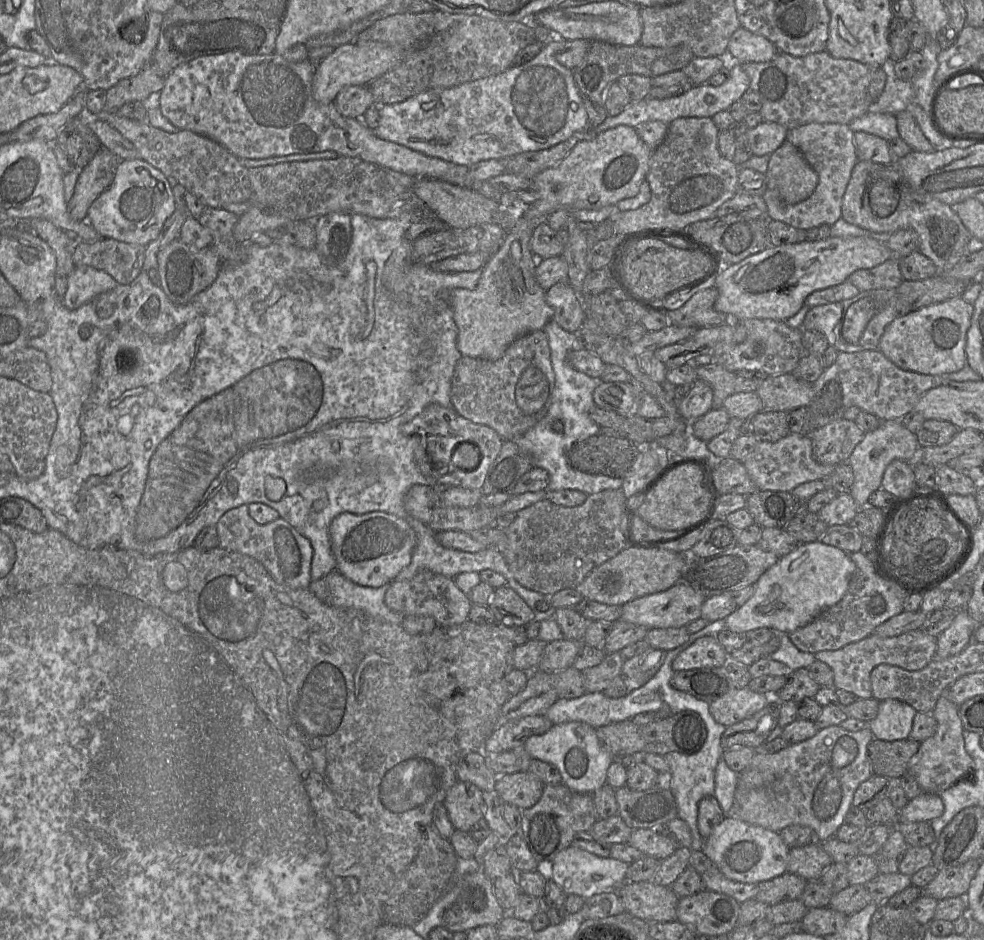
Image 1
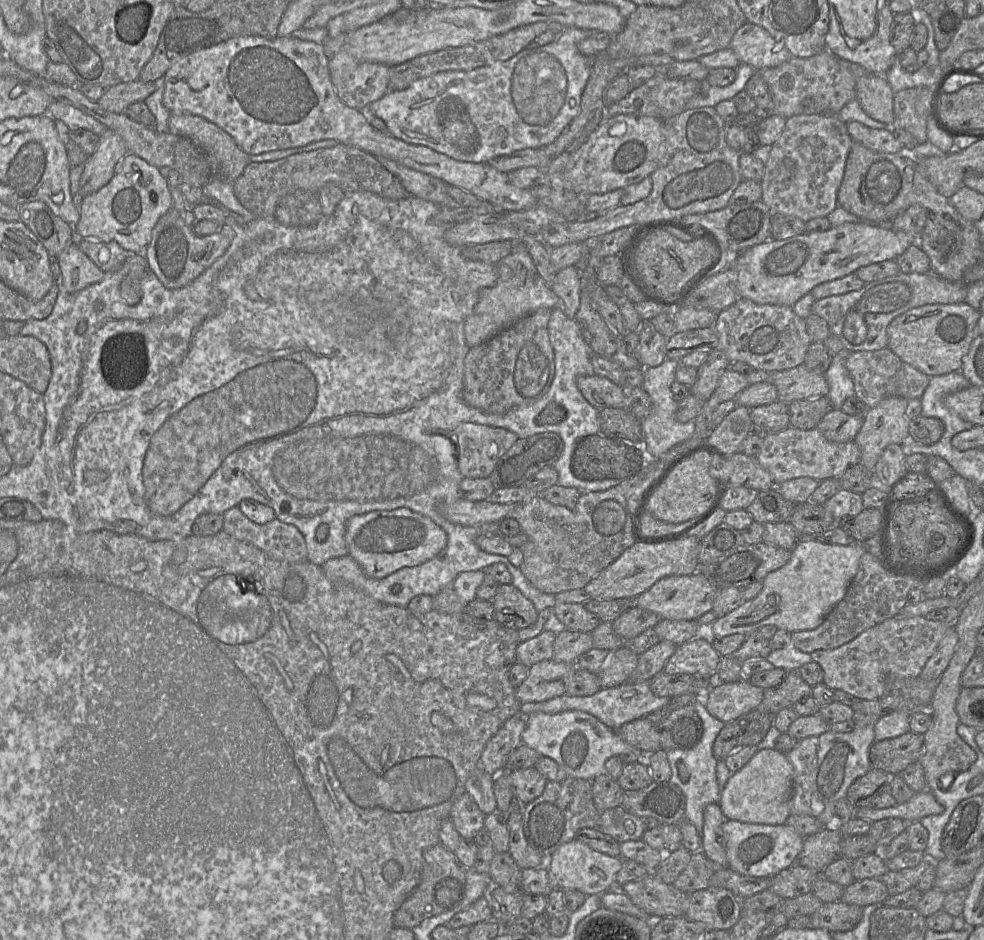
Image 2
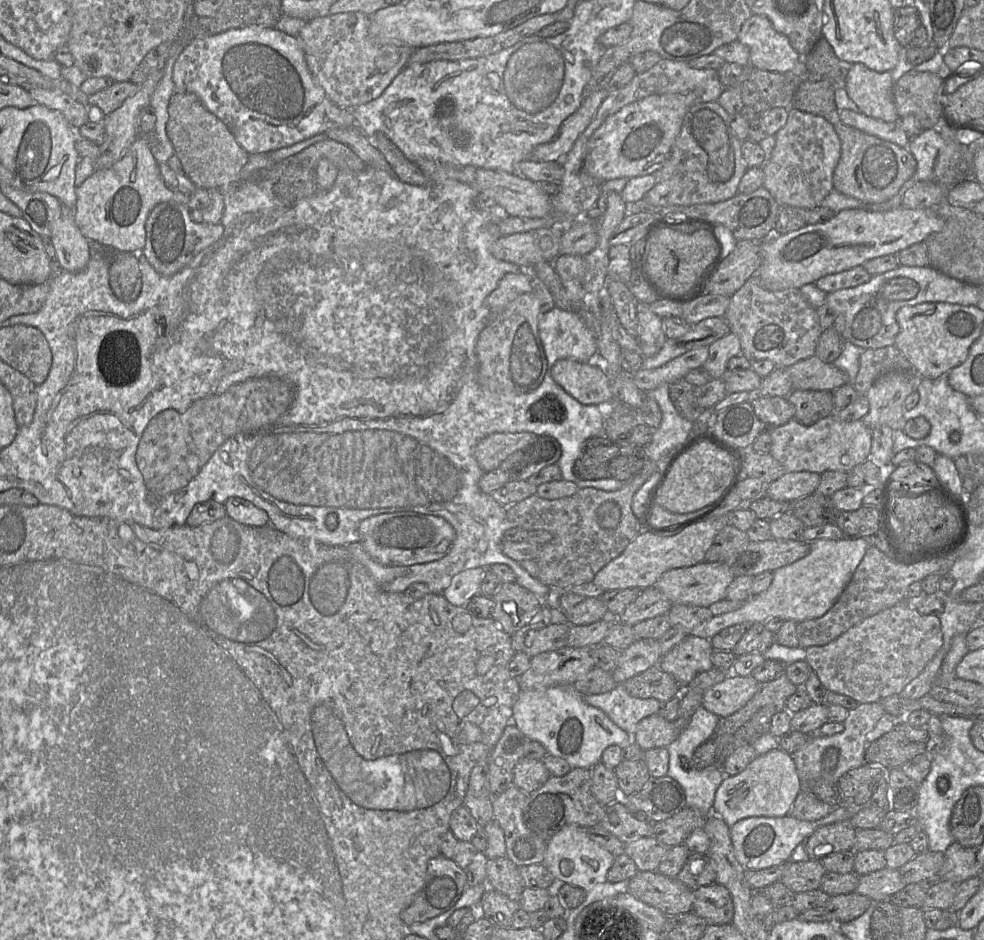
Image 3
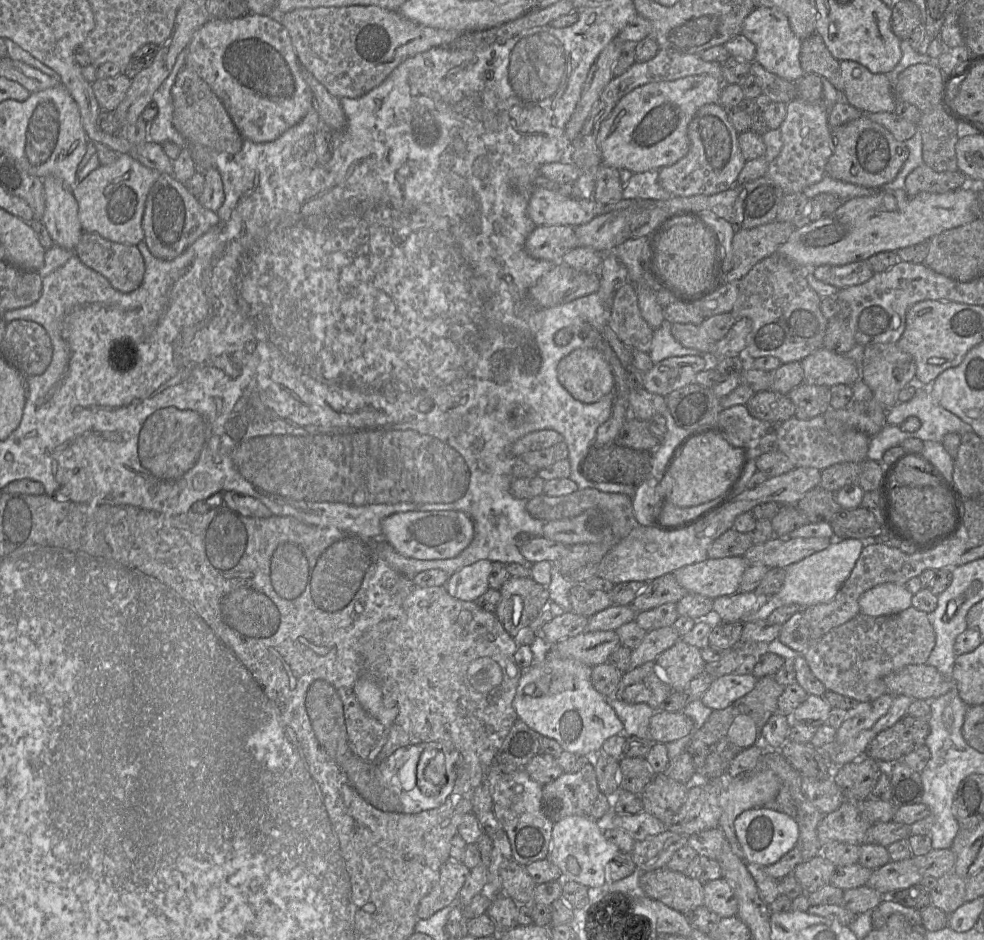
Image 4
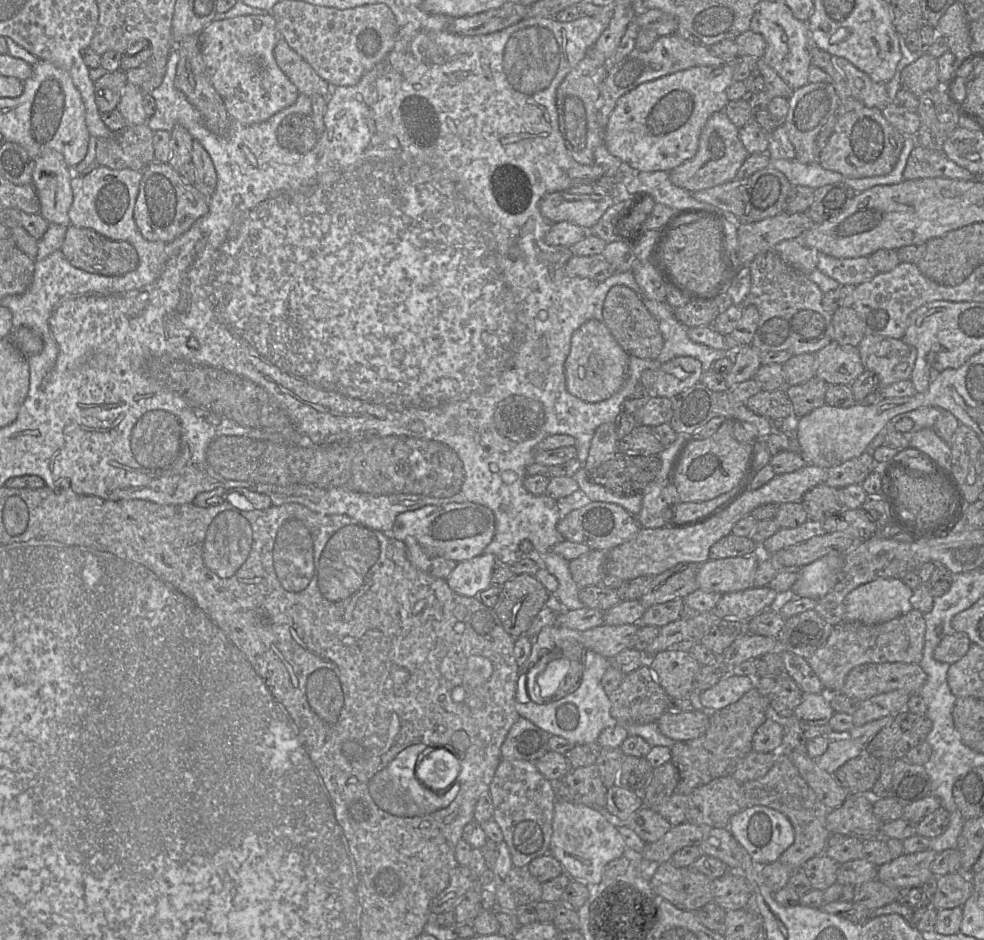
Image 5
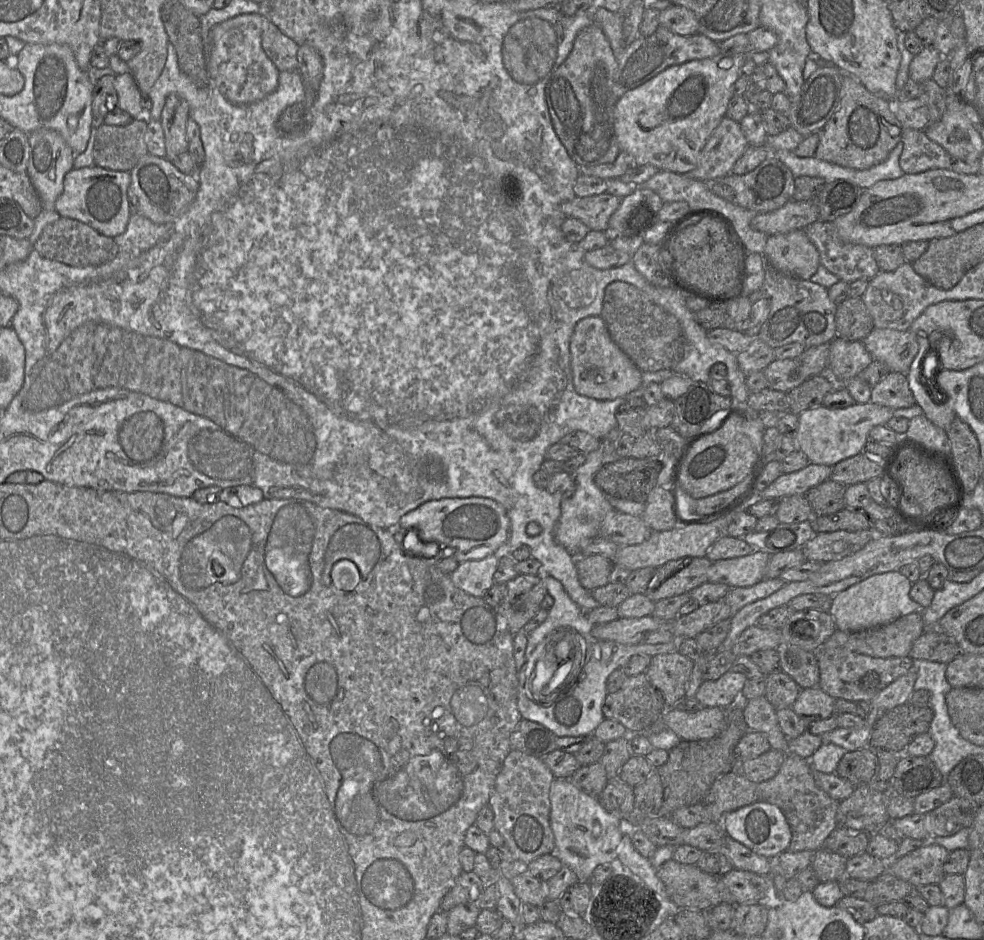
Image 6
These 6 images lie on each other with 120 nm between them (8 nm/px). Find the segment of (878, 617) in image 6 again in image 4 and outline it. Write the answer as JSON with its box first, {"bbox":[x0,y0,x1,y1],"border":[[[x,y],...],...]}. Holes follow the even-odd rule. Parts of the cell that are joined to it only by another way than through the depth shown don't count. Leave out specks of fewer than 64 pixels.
{"bbox":[859,583,912,617],"border":[[[884,583],[859,598],[860,613],[872,617],[896,614],[912,607],[912,597],[905,586]]]}

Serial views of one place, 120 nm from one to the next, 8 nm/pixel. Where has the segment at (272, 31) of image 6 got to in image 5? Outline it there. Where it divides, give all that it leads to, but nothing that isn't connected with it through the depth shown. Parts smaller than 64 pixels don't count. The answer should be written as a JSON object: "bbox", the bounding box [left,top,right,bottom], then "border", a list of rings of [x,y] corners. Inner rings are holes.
{"bbox":[273,38,332,100],"border":[[[284,38],[279,39],[273,52],[277,65],[301,94],[309,97],[320,95],[328,100],[332,86],[323,80]]]}

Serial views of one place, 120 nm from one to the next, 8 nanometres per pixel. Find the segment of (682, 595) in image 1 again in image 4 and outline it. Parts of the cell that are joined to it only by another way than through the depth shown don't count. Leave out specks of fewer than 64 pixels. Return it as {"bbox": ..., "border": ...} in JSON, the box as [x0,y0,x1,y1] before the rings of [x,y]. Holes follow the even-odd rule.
{"bbox":[673,556,748,599],"border":[[[744,556],[707,558],[679,568],[673,575],[687,593],[714,599],[740,591],[741,579],[748,565]]]}

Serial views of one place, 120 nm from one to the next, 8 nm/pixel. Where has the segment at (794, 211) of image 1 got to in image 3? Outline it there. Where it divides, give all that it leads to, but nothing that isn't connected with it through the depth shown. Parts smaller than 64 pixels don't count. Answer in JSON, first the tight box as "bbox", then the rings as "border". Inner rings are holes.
{"bbox":[762,106,841,210],"border":[[[791,106],[785,125],[774,134],[775,147],[770,160],[762,166],[763,186],[780,206],[793,206],[811,210],[820,206],[822,200],[834,189],[833,172],[841,155],[841,142],[833,125],[822,116],[804,112]]]}

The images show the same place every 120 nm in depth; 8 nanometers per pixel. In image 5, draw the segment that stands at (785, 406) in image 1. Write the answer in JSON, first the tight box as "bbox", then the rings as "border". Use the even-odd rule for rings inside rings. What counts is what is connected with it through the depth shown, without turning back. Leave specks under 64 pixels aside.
{"bbox":[815,341,864,385],"border":[[[832,341],[815,353],[816,377],[829,385],[850,385],[864,371],[858,347]]]}

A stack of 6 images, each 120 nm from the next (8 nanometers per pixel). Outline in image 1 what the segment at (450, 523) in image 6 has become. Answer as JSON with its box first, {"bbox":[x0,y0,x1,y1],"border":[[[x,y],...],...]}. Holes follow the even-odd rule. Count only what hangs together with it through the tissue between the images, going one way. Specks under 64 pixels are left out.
{"bbox":[329,511,417,588],"border":[[[380,511],[336,516],[329,526],[329,537],[336,571],[358,585],[373,588],[393,581],[411,563],[417,541],[404,519]]]}

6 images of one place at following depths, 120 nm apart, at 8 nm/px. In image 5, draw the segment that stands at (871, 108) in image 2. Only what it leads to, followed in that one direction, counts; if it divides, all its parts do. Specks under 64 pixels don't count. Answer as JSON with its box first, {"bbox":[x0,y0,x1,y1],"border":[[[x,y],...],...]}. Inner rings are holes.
{"bbox":[832,55,892,110],"border":[[[832,55],[832,63],[845,75],[852,94],[867,107],[882,110],[892,102],[887,92],[886,83],[873,81],[869,75],[842,57]]]}

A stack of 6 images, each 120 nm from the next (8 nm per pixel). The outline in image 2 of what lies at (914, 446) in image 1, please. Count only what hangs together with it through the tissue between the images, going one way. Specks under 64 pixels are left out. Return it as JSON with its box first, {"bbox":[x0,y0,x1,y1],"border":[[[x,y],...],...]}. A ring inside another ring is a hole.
{"bbox":[854,397,909,473],"border":[[[890,397],[881,400],[875,407],[869,408],[864,416],[863,426],[856,435],[854,442],[861,452],[860,463],[871,473],[883,452],[890,444],[903,445],[909,441],[909,422],[906,417],[908,400]]]}

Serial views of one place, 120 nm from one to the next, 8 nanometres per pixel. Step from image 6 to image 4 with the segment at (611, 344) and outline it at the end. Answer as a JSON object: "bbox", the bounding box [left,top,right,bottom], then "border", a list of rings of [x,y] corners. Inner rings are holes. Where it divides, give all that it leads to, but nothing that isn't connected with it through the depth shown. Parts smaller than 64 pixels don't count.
{"bbox":[557,348,614,403],"border":[[[578,348],[567,354],[558,364],[557,376],[572,397],[583,403],[597,402],[614,391],[612,366],[595,348]]]}

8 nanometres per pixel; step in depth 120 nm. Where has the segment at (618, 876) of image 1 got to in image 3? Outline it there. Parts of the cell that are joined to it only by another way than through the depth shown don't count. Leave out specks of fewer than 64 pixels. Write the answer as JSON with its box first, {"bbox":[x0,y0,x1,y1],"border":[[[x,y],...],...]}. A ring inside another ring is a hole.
{"bbox":[543,826,616,891],"border":[[[565,826],[548,843],[543,865],[553,874],[557,883],[580,887],[586,891],[607,882],[608,872],[616,856],[590,838],[588,828]]]}

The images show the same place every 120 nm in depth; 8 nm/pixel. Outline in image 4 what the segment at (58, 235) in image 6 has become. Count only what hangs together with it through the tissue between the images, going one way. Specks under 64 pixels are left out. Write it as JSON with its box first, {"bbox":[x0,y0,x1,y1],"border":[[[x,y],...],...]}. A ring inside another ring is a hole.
{"bbox":[73,231,145,293],"border":[[[83,231],[73,252],[85,266],[104,276],[119,292],[131,293],[138,289],[142,283],[145,264],[135,245],[112,242],[97,233]]]}

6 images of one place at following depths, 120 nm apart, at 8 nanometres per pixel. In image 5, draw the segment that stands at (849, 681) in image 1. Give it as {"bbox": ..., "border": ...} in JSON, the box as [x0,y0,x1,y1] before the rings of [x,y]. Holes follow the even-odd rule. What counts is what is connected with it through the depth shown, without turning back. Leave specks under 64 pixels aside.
{"bbox":[807,609,925,693],"border":[[[916,609],[880,624],[843,621],[833,627],[827,641],[807,661],[826,693],[842,693],[848,673],[857,666],[894,662],[919,665],[923,657],[925,631],[924,615]]]}

